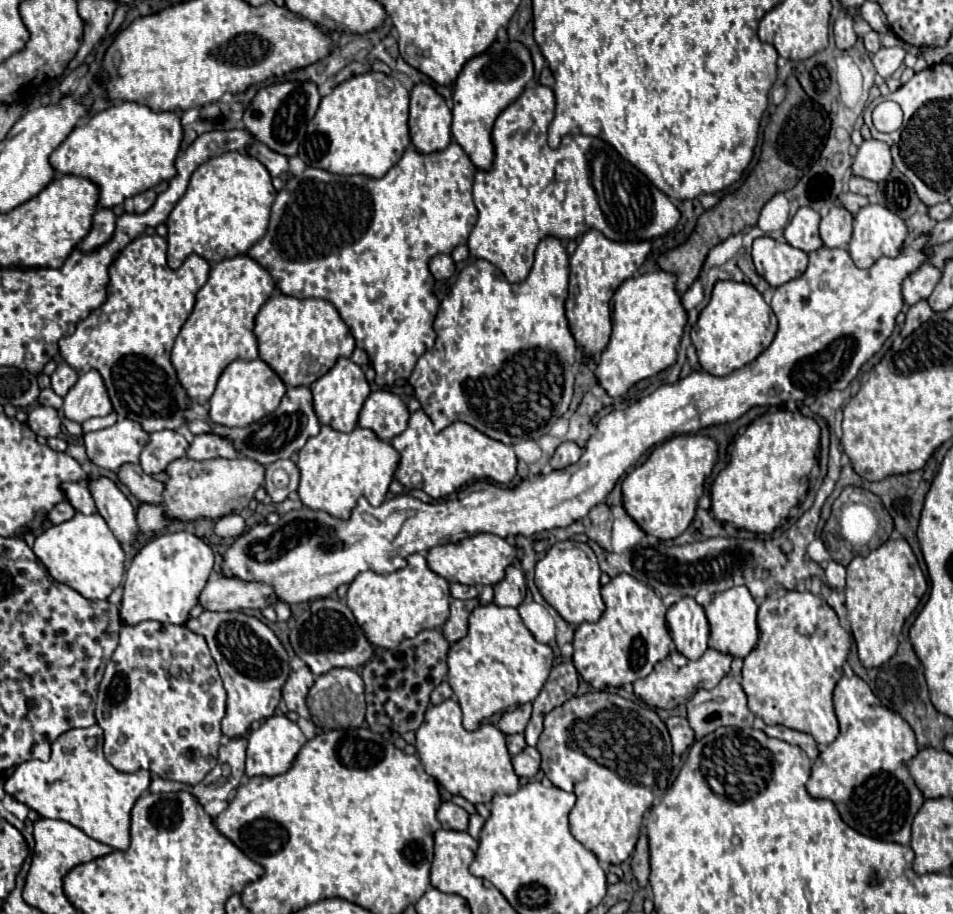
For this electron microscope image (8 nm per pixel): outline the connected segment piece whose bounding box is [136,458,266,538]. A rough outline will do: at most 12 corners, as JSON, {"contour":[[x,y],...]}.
{"contour":[[248,458],[166,472],[166,502],[140,506],[140,538],[168,516],[192,522],[240,512],[264,484]]}

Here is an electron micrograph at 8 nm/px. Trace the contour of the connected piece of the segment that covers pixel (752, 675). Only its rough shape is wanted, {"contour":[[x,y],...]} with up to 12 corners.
{"contour":[[816,594],[758,610],[742,688],[766,724],[838,738],[850,636]]}

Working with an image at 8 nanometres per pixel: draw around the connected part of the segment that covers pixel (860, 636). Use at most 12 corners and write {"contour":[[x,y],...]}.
{"contour":[[906,540],[846,570],[846,618],[864,668],[896,654],[926,592]]}

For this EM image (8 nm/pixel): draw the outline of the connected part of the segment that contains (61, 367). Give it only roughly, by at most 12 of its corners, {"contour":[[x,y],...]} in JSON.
{"contour":[[60,362],[52,374],[52,390],[64,398],[78,372]]}

